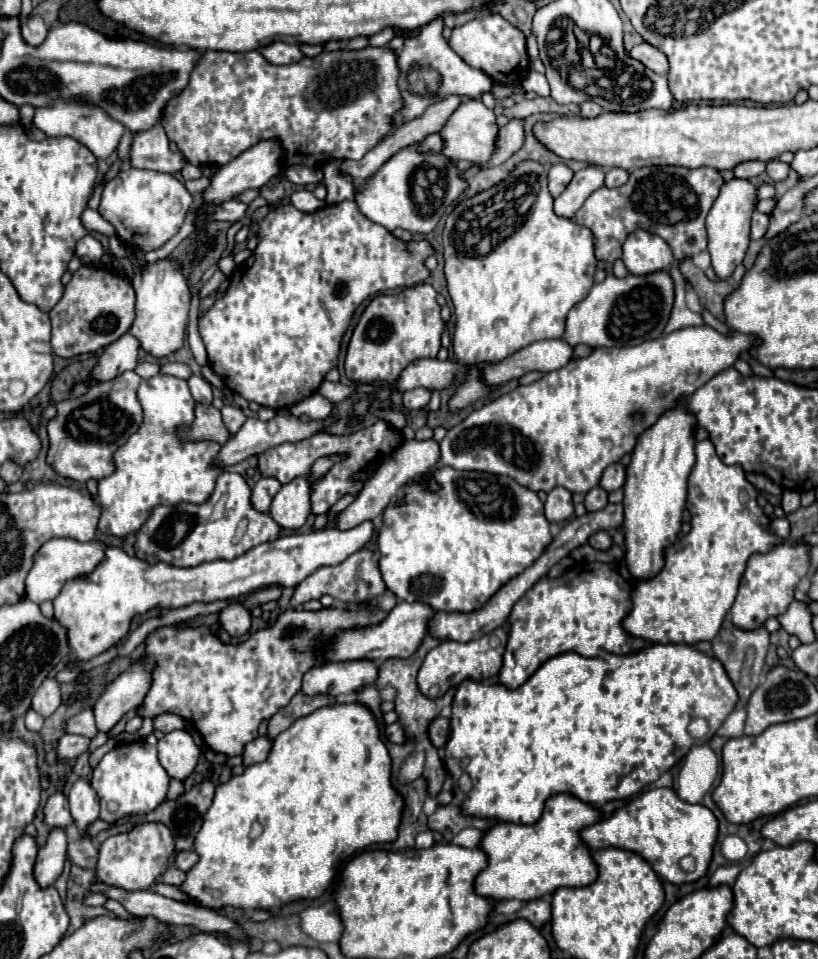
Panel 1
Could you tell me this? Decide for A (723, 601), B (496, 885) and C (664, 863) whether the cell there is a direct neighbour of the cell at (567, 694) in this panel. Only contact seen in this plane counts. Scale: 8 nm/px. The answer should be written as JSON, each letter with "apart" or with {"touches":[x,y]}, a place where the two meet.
{"A":{"touches":[674,642]},"B":{"touches":[544,806]},"C":{"touches":[638,792]}}

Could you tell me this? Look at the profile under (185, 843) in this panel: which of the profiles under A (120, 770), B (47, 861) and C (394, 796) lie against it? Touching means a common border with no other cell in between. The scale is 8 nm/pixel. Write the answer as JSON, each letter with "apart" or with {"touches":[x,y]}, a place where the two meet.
{"A":{"touches":[152,810]},"B":"apart","C":{"touches":[203,816]}}

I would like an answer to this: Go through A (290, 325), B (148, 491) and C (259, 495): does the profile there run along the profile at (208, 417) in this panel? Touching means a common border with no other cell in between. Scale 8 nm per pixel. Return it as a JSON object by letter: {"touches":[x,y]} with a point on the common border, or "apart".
{"A":"apart","B":{"touches":[188,425]},"C":"apart"}

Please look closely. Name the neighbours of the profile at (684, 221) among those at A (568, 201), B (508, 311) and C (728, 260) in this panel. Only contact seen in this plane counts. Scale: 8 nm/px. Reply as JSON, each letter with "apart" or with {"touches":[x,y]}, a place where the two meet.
{"A":{"touches":[586,198]},"B":{"touches":[591,234]},"C":{"touches":[716,198]}}

